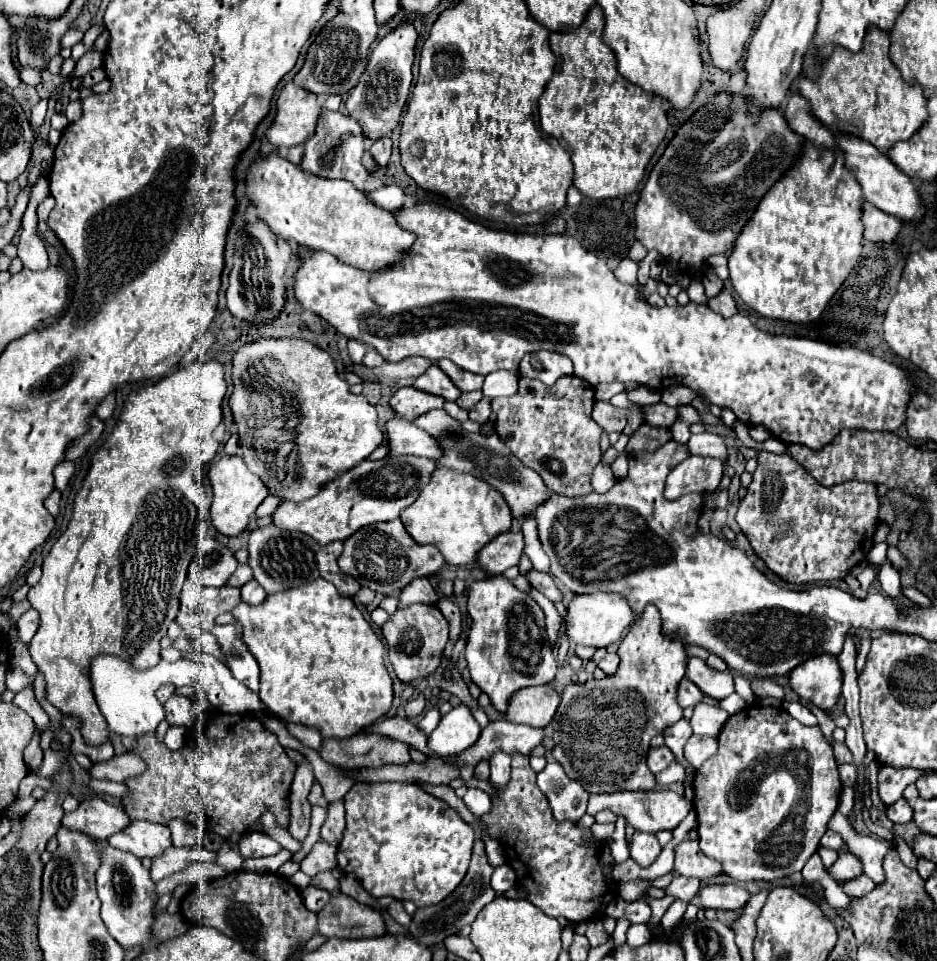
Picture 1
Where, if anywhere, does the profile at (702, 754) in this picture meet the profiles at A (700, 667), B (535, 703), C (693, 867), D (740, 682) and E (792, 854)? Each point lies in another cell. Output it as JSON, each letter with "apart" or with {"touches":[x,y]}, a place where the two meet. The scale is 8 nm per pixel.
{"A":"apart","B":"apart","C":"apart","D":"apart","E":{"touches":[711,755]}}

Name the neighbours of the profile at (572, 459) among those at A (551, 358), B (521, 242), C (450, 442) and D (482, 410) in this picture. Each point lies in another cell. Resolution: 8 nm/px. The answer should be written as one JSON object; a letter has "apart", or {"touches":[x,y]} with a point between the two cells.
{"A":{"touches":[560,378]},"B":{"touches":[583,379]},"C":{"touches":[533,470]},"D":{"touches":[490,406]}}

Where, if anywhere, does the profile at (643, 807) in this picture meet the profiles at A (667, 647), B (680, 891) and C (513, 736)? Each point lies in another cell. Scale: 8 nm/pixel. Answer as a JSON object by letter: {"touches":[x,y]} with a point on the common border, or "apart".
{"A":{"touches":[621,790]},"B":"apart","C":"apart"}

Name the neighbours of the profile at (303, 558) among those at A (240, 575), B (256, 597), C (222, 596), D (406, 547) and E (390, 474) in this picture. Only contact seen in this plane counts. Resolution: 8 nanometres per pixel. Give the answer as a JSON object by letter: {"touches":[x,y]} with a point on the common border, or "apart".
{"A":{"touches":[251,570]},"B":{"touches":[261,585]},"C":"apart","D":{"touches":[343,571]},"E":{"touches":[307,534]}}

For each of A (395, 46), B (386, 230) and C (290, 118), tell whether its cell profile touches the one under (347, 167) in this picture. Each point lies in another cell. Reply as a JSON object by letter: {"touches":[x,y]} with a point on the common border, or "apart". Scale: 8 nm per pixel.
{"A":{"touches":[359,124]},"B":{"touches":[331,179]},"C":{"touches":[316,127]}}

